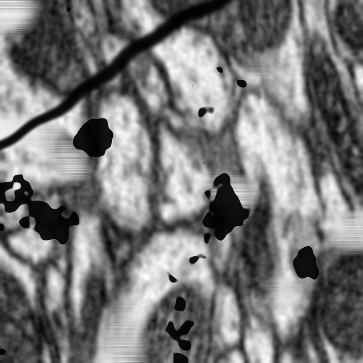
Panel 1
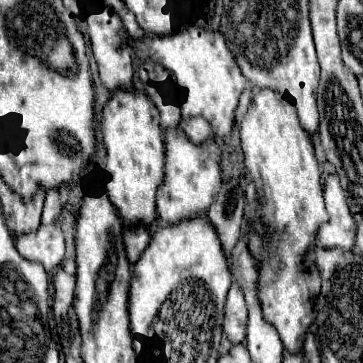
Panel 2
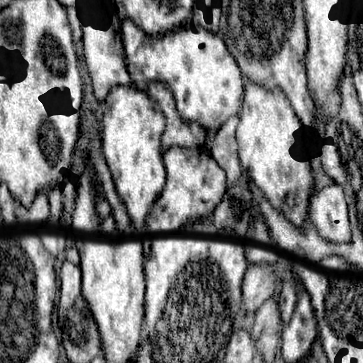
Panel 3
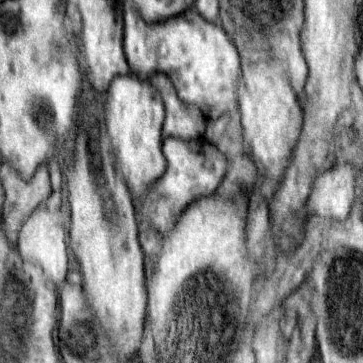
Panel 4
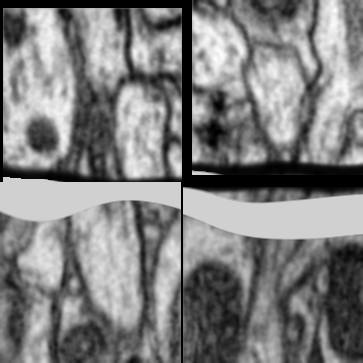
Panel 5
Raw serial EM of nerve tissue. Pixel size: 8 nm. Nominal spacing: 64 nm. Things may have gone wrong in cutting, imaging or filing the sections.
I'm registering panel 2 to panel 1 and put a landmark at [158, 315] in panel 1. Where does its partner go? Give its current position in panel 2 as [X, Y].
[161, 310]

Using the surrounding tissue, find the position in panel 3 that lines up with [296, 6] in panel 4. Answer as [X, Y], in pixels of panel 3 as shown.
[296, 14]

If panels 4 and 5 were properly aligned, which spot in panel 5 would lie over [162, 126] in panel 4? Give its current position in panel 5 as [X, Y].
[166, 127]

